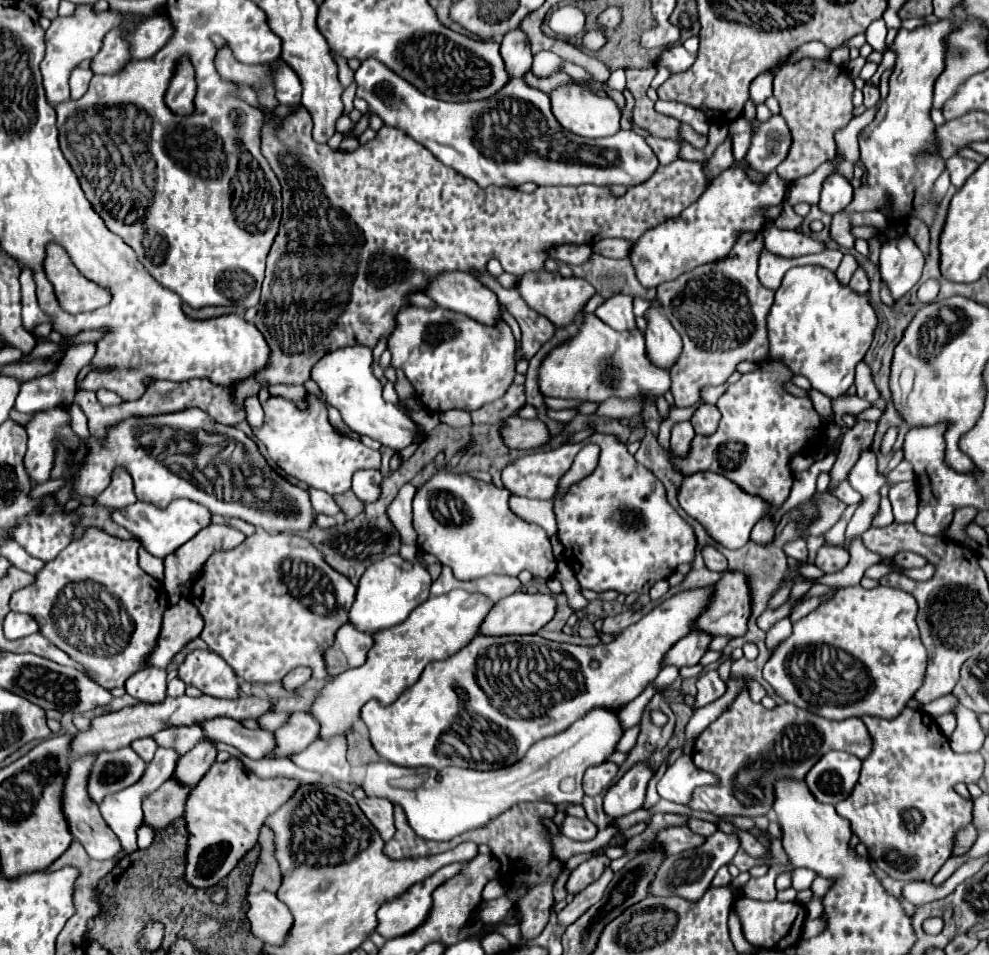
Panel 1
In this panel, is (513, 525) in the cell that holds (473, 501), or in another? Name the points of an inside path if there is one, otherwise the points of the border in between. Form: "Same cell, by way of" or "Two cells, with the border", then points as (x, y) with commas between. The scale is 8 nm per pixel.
Same cell, by way of (495, 524)

